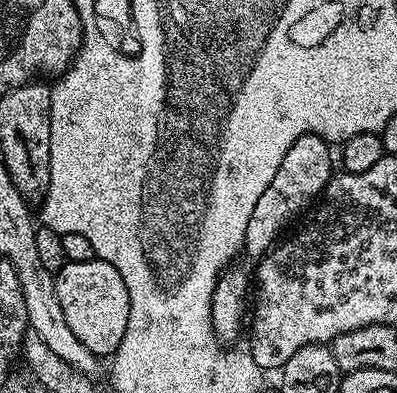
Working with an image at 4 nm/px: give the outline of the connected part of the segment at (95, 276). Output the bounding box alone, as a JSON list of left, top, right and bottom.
[54,260,130,356]

